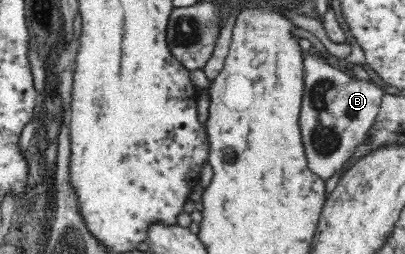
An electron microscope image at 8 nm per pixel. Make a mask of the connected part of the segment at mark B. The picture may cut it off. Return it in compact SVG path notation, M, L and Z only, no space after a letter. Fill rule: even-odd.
M304 52L303 57L305 87L299 114L301 138L309 169L322 180L327 181L350 158L352 152L356 150L356 146L365 140L379 113L381 98L384 94L382 89L371 80L357 79L342 70L336 70L317 53Z

